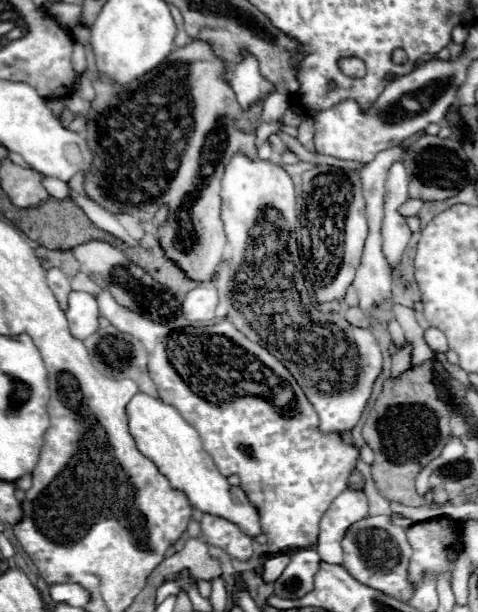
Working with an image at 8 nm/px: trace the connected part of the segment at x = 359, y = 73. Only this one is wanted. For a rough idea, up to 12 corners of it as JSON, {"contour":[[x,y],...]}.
{"contour":[[342,58],[338,66],[350,78],[364,78],[360,58]]}

